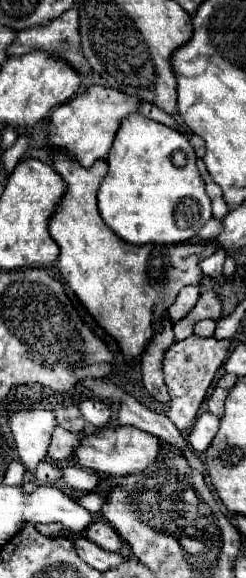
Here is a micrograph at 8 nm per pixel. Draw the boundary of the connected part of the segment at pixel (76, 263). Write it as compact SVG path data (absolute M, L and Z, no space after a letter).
M50 148L50 162L66 182L66 194L48 222L50 234L60 246L60 274L98 324L118 340L124 358L134 360L154 336L150 334L150 322L158 330L158 320L168 316L168 308L174 304L178 292L188 284L200 282L202 270L198 268L198 260L210 256L214 244L126 244L104 224L96 206L98 186L108 172L106 160L96 160L90 168L84 168L72 152Z

